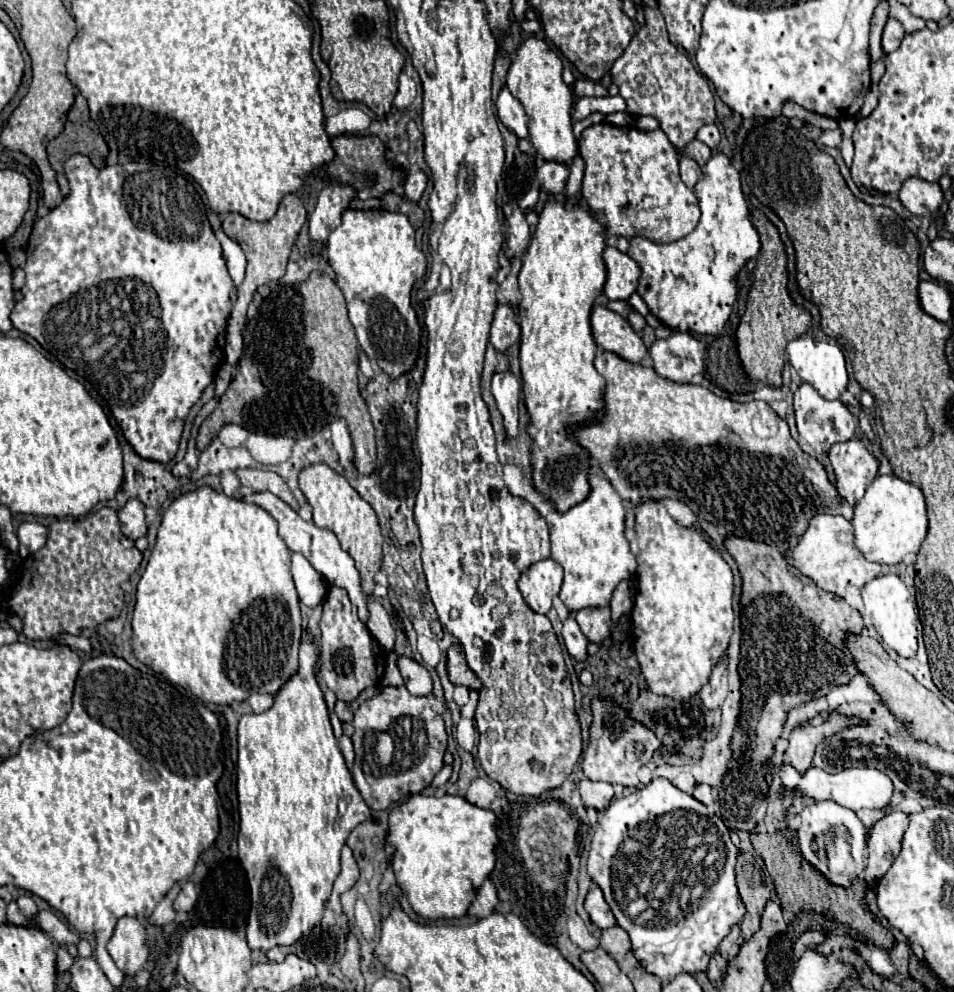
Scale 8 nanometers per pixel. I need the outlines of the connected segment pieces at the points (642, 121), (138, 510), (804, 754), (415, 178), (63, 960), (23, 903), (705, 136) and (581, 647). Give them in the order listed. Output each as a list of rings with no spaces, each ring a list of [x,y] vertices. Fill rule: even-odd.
[[[638,116],[638,118],[634,120],[634,126],[636,126],[638,130],[656,130],[656,128],[660,128],[660,122],[658,122],[658,118],[654,118],[654,116]]]
[[[128,500],[120,510],[120,524],[122,534],[130,540],[136,540],[140,536],[146,536],[146,522],[144,522],[144,504],[140,500]]]
[[[828,716],[826,720],[814,722],[812,726],[796,728],[790,734],[790,744],[784,752],[784,764],[790,764],[800,774],[804,774],[810,768],[818,740],[822,740],[822,736],[830,736],[830,732],[838,732],[838,728],[844,728],[850,722],[856,724],[858,720],[846,720],[842,716]]]
[[[422,170],[408,172],[404,178],[404,196],[412,202],[418,202],[426,188],[426,174]]]
[[[59,945],[59,958],[57,957],[57,971],[60,973],[66,973],[70,970],[74,959],[70,956],[70,954],[60,948]]]
[[[22,894],[16,902],[18,902],[18,906],[20,906],[20,912],[22,912],[26,918],[36,918],[38,906],[36,906],[36,902],[32,900],[30,894]]]
[[[708,124],[708,126],[702,126],[698,132],[696,132],[696,138],[702,140],[708,148],[716,148],[720,144],[720,132],[714,124]]]
[[[570,616],[568,620],[564,620],[562,636],[564,636],[564,642],[566,642],[566,648],[568,648],[570,656],[574,656],[578,662],[584,662],[588,658],[588,652],[586,652],[588,640],[586,640],[586,636],[582,636],[582,632],[580,632],[574,616]]]

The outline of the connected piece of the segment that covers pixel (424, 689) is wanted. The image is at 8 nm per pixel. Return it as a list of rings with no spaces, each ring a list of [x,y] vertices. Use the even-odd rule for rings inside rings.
[[[398,656],[396,666],[398,666],[410,694],[414,694],[414,696],[432,694],[432,678],[420,662],[416,662],[412,658],[406,658],[406,656]]]

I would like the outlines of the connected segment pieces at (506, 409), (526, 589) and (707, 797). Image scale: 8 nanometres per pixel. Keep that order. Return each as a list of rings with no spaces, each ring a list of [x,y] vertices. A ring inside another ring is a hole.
[[[512,370],[496,372],[492,378],[492,394],[496,398],[498,410],[504,416],[504,426],[508,438],[518,434],[518,400],[520,400],[520,380]]]
[[[552,558],[534,562],[518,580],[518,588],[526,604],[538,614],[548,614],[552,608],[552,598],[560,592],[560,584],[562,566]]]
[[[707,784],[697,785],[694,789],[693,796],[706,806],[712,805],[715,801],[712,795],[711,787]]]

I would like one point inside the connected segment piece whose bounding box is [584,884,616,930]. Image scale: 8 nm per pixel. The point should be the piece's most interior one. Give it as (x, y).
(595, 905)

